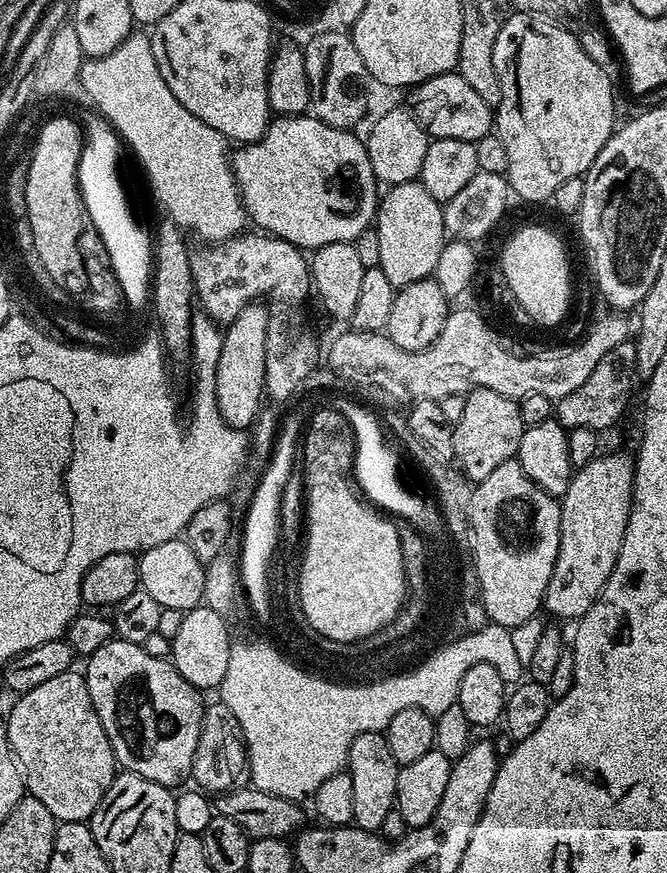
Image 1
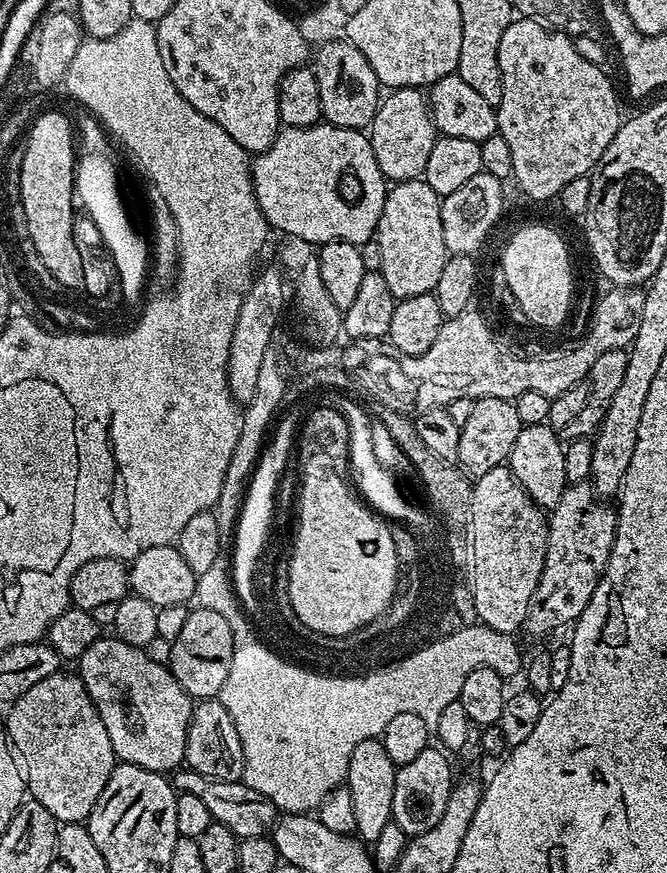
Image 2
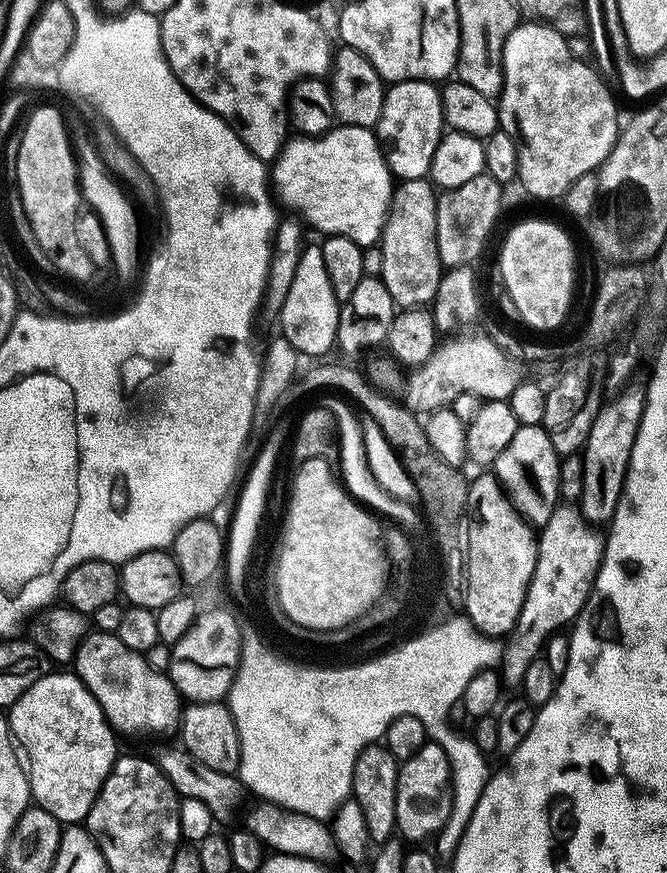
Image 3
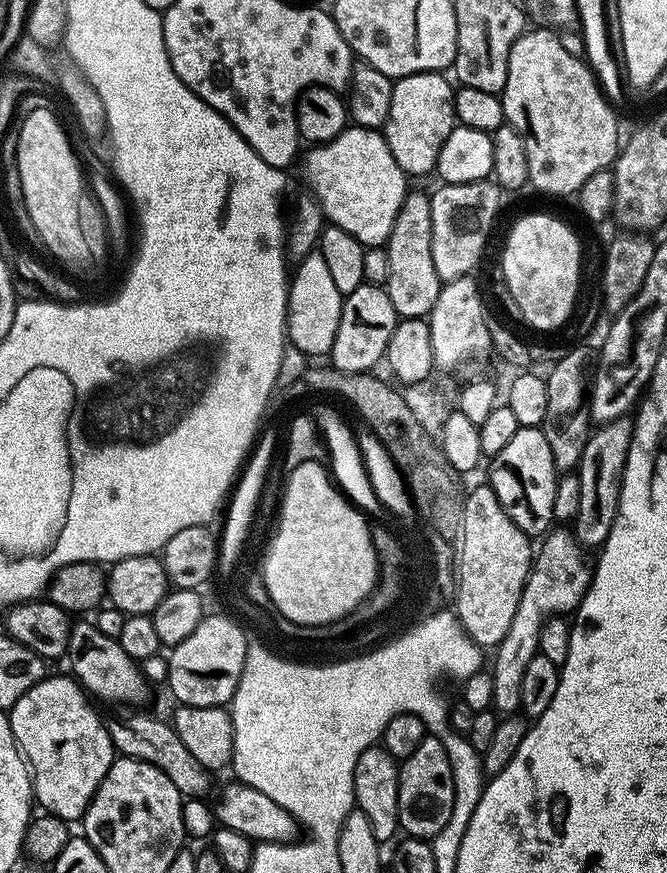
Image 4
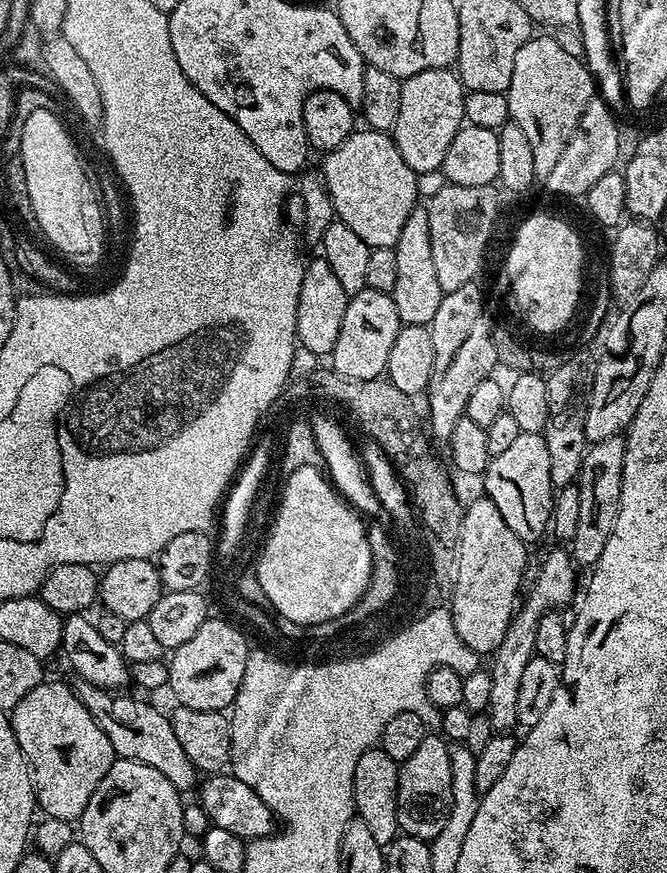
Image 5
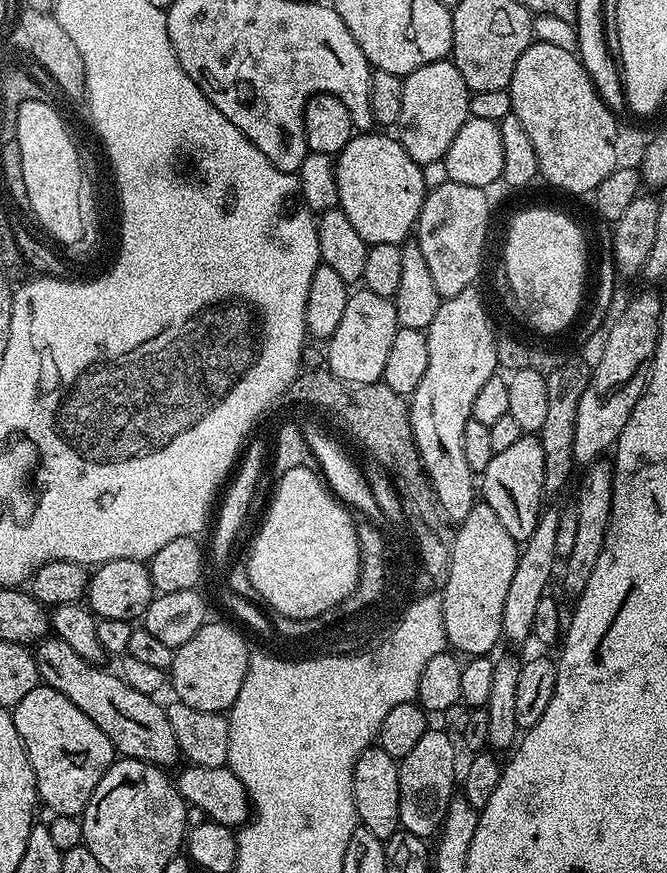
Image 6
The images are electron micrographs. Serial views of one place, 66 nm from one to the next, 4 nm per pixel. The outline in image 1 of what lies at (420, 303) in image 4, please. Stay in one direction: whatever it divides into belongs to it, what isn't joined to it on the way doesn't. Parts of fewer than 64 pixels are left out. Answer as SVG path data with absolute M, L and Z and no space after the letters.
M416 180L391 185L379 197L374 227L378 234L380 269L390 278L392 287L399 290L419 280L429 279L438 266L438 254L446 243L444 210L423 184Z

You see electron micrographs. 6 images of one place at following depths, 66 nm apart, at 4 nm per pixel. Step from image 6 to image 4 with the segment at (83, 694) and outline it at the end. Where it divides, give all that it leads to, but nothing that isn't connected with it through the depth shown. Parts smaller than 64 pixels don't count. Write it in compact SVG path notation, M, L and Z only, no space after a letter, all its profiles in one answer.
M136 716L129 724L112 724L112 747L116 749L120 756L131 756L133 760L145 760L153 764L174 786L178 786L181 797L184 798L204 798L212 788L213 773L186 750L182 738L176 733L175 727L171 723L163 724L160 720L151 720L148 716Z

